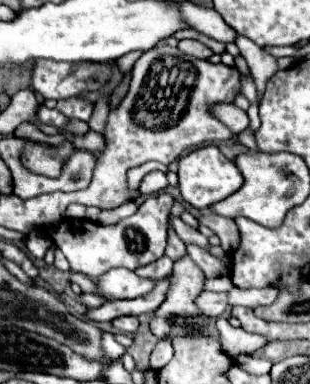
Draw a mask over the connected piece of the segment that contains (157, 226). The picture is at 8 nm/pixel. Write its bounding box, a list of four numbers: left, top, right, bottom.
[48,193,172,279]

